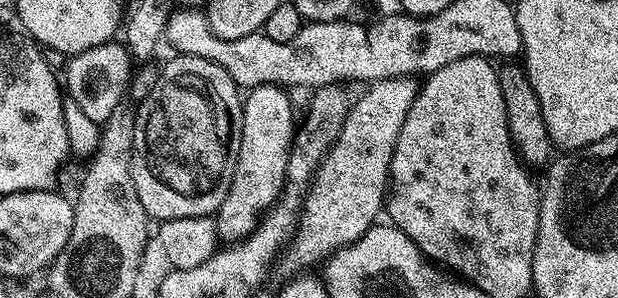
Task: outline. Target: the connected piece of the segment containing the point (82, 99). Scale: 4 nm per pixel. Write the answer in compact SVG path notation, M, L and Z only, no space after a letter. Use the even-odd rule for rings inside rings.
M113 40L106 44L98 44L94 48L86 48L86 52L81 54L71 55L67 59L66 69L62 74L62 82L66 87L67 97L72 98L74 104L78 104L78 108L82 108L82 112L86 112L86 116L90 116L90 120L103 124L106 120L110 120L110 112L114 112L114 108L118 108L118 104L125 101L126 91L129 89L133 73L134 59L129 54L128 47Z

